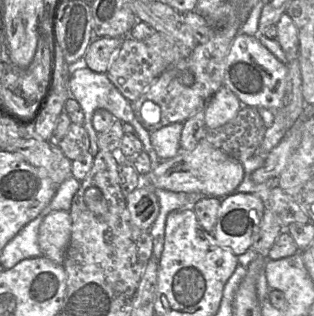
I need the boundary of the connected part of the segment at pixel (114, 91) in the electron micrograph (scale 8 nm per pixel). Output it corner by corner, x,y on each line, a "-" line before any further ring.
81,62
77,66
71,67
69,92
70,95
77,100
84,112
83,126
90,138
89,153
95,159
95,156
100,150
98,146
97,132
92,121
94,112
97,109
106,109
111,112
116,119
123,123
129,123
135,128
136,134
143,144
143,150
150,156
152,170
156,169
162,160
158,157
151,143
151,132
148,131
137,119
132,103
122,95
118,88
109,79
107,73
97,73
92,71
86,66
85,62

